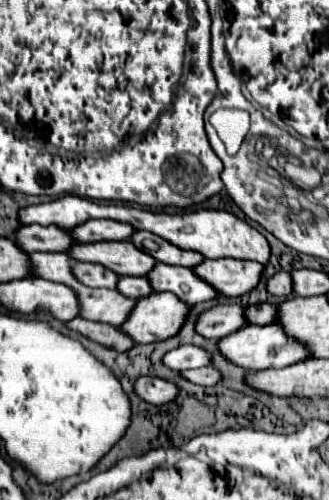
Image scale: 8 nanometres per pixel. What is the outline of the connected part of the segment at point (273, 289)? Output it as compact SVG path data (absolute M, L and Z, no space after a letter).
M278 272L268 280L268 292L274 296L290 296L292 294L292 278L288 272Z

